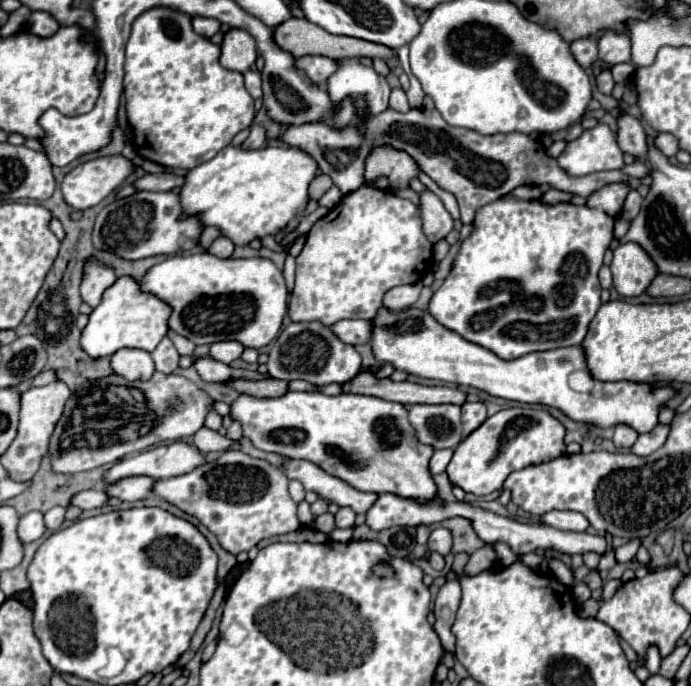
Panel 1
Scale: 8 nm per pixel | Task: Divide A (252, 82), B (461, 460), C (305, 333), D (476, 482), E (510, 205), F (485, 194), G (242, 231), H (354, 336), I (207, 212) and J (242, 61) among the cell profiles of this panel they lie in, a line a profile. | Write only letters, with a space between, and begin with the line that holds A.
A
B D
C
E
F
G I
H
J

